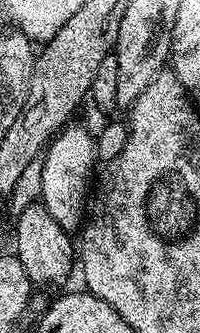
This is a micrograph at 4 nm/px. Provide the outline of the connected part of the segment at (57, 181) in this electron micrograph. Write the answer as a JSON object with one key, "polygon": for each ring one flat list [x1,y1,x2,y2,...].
{"polygon":[[78,128,75,132,63,130,54,137,47,147,43,157,43,190,40,203,56,218,56,222,65,232,74,234,81,229,84,223,84,213,88,208,86,191,91,191,90,175,96,165,96,140,89,136,84,129]]}

